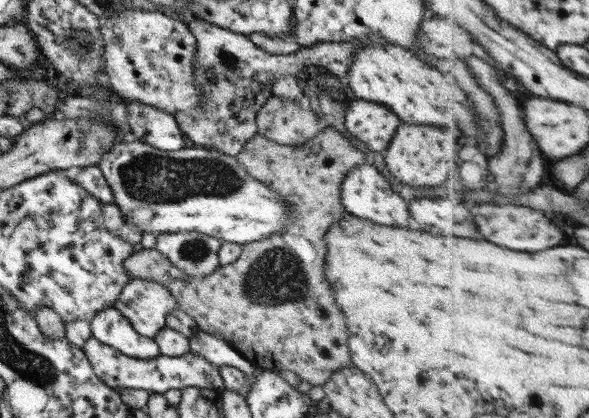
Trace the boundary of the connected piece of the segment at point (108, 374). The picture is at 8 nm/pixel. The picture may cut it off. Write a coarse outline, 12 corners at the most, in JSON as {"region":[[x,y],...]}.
{"region":[[93,336],[80,348],[113,390],[223,389],[191,350],[137,359]]}

